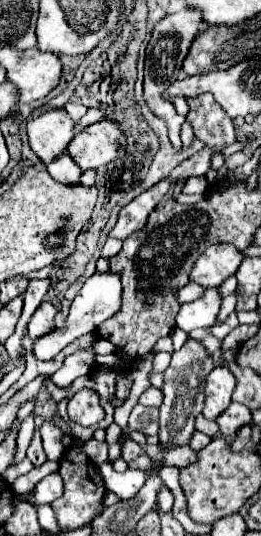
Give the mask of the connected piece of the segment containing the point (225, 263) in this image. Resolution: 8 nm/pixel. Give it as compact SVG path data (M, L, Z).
M230 243L210 245L194 263L190 271L190 281L202 287L218 287L228 277L236 273L244 255Z

